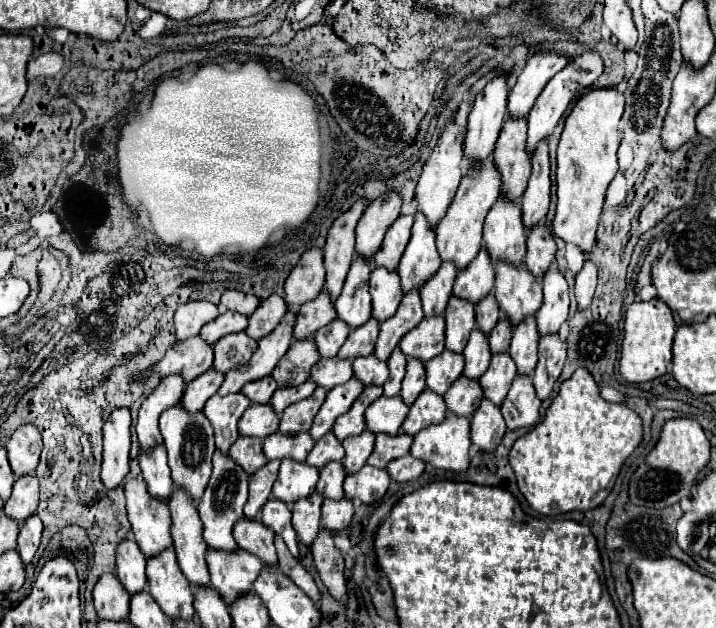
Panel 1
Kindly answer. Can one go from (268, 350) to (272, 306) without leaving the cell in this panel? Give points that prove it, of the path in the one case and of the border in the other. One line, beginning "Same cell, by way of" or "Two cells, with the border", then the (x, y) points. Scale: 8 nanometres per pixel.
Two cells, with the border (258, 342), (259, 339), (270, 335), (272, 332), (275, 332), (275, 329), (279, 328), (279, 325), (285, 320), (289, 309)

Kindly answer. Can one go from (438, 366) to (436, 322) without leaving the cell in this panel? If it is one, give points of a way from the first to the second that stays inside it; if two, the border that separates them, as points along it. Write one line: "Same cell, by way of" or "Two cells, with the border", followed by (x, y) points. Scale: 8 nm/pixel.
Two cells, with the border (424, 364), (427, 364), (427, 361), (430, 361), (431, 359), (433, 359), (433, 357), (441, 356), (441, 353), (443, 353), (443, 351), (445, 350)

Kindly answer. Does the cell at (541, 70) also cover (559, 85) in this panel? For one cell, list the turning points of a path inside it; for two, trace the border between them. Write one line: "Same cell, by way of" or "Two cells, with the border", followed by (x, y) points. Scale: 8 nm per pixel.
Two cells, with the border (526, 120), (535, 101), (537, 101), (537, 97), (543, 92), (545, 85), (559, 71), (562, 71), (571, 60)

